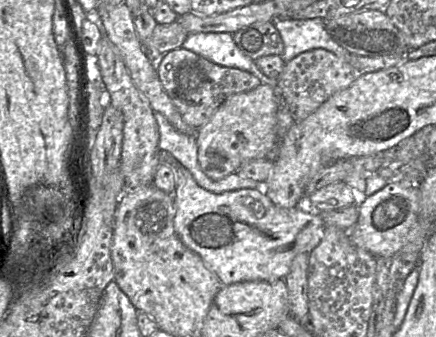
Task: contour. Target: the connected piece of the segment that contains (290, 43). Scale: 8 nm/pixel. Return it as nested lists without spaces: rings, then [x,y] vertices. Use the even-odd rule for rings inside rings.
[[[284,18],[272,22],[282,38],[284,51],[280,56],[286,63],[303,52],[318,48],[330,51],[337,56],[354,55],[331,38],[324,27],[323,19]]]

